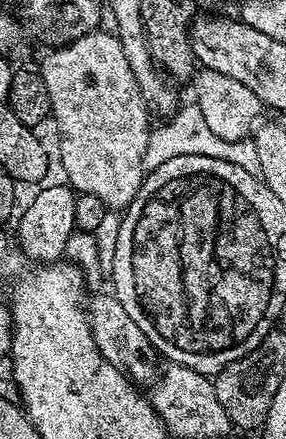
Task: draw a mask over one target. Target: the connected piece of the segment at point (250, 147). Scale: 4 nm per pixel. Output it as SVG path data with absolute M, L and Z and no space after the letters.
M196 103L180 107L168 120L169 123L161 126L156 125L150 134L149 142L146 143L145 162L146 171L156 169L164 165L168 160L183 156L203 156L221 158L222 161L233 162L241 166L243 170L260 177L260 162L254 141L223 139L206 125L205 116Z

